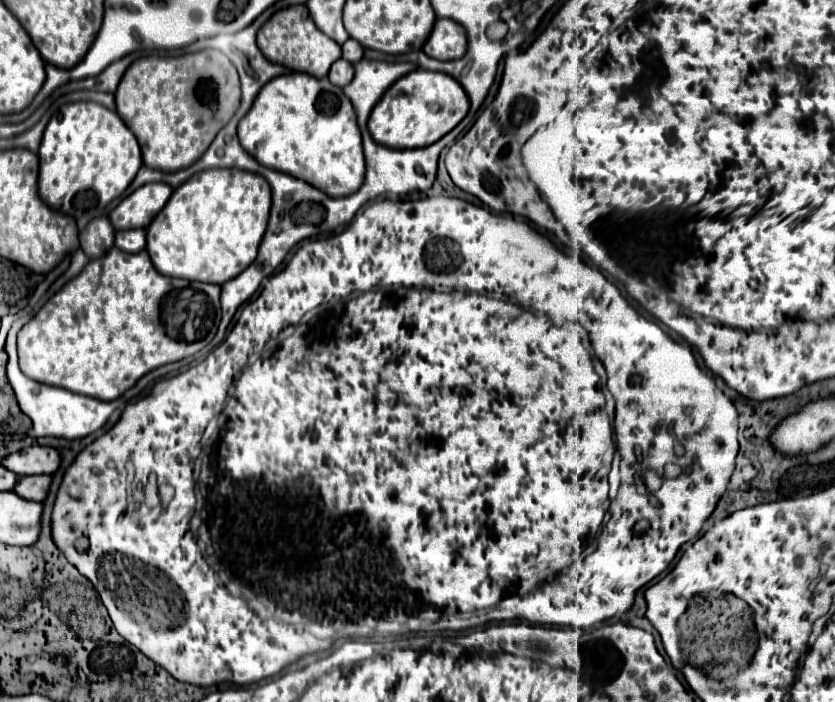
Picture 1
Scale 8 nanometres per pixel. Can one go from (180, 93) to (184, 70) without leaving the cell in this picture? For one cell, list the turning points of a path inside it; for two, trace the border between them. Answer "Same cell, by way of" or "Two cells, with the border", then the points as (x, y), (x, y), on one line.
Same cell, by way of (189, 82)

